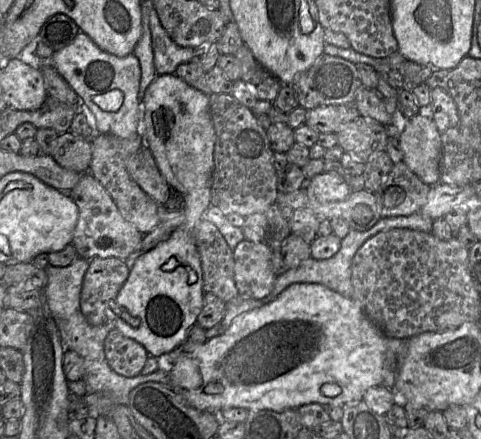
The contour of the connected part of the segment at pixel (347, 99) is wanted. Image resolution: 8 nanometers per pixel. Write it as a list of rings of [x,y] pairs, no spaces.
[[[323,53],[306,71],[296,75],[290,86],[294,90],[298,106],[311,110],[319,106],[354,105],[356,92],[362,83],[355,64]]]

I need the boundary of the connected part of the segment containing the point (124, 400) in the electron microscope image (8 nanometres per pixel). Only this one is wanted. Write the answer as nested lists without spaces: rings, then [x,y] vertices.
[[[79,256],[67,267],[47,266],[45,270],[48,283],[44,289],[46,307],[57,324],[65,348],[77,352],[82,357],[84,368],[82,380],[85,382],[87,394],[107,395],[112,399],[114,405],[127,405],[131,390],[142,383],[155,381],[170,384],[169,367],[162,364],[157,370],[147,375],[139,374],[133,377],[125,377],[109,366],[104,354],[104,341],[109,331],[113,329],[111,323],[92,326],[81,311],[81,290],[88,267],[89,260]]]

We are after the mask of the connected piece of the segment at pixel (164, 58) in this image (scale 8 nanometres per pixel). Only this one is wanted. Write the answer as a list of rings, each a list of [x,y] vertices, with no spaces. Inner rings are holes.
[[[153,4],[149,9],[149,27],[157,75],[174,74],[180,64],[191,61],[195,48],[181,47],[168,36]]]

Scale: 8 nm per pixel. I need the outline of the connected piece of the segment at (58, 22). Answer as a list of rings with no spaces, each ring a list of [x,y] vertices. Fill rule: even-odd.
[[[57,13],[44,22],[39,38],[53,51],[57,51],[70,45],[79,32],[79,27],[70,17]]]

